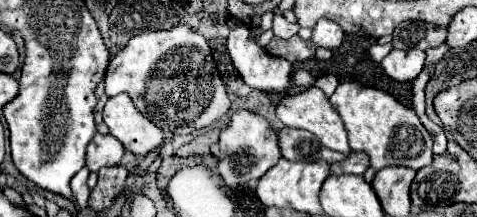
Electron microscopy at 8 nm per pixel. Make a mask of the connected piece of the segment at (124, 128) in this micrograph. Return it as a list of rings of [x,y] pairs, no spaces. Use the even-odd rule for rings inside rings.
[[[127,93],[115,95],[105,103],[103,121],[111,135],[115,135],[123,147],[137,157],[153,151],[165,137],[165,133],[135,107]]]

